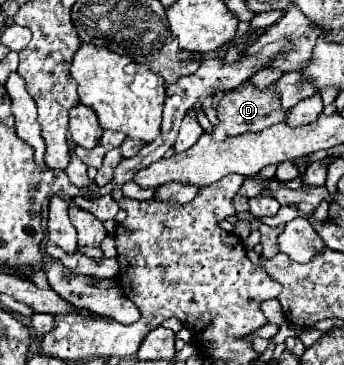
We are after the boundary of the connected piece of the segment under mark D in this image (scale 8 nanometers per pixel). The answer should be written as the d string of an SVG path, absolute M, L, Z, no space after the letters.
M241 84L239 88L227 92L225 98L221 100L221 104L217 106L217 114L219 114L221 122L219 122L219 126L213 128L213 138L225 138L225 136L243 134L243 132L259 132L267 126L283 122L283 118L285 118L285 112L279 106L273 86L259 90L253 84Z

